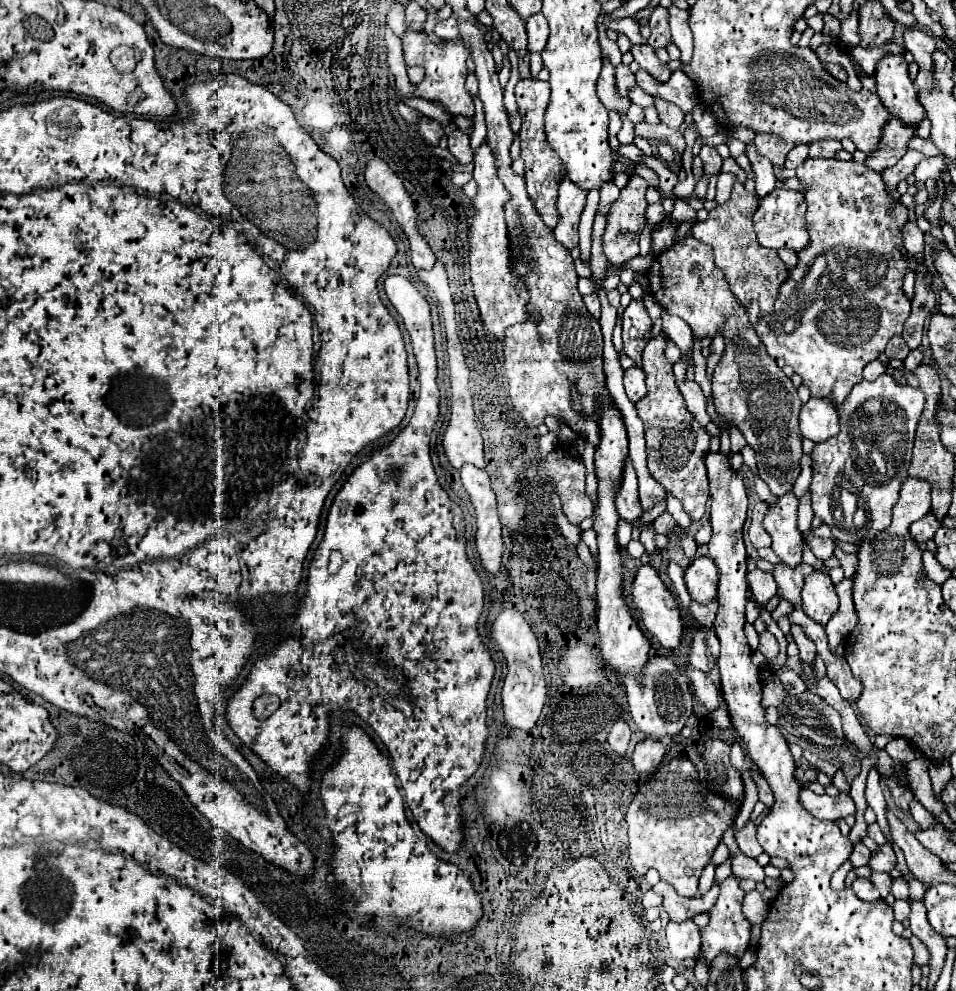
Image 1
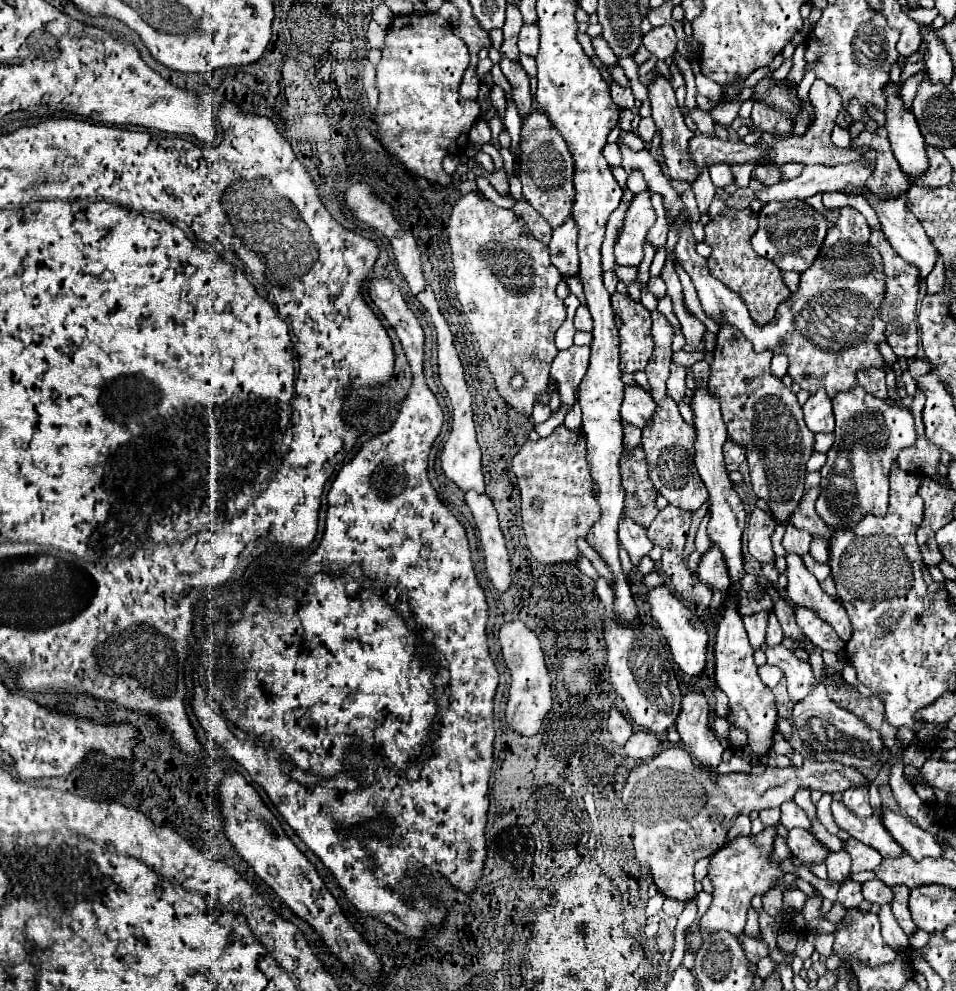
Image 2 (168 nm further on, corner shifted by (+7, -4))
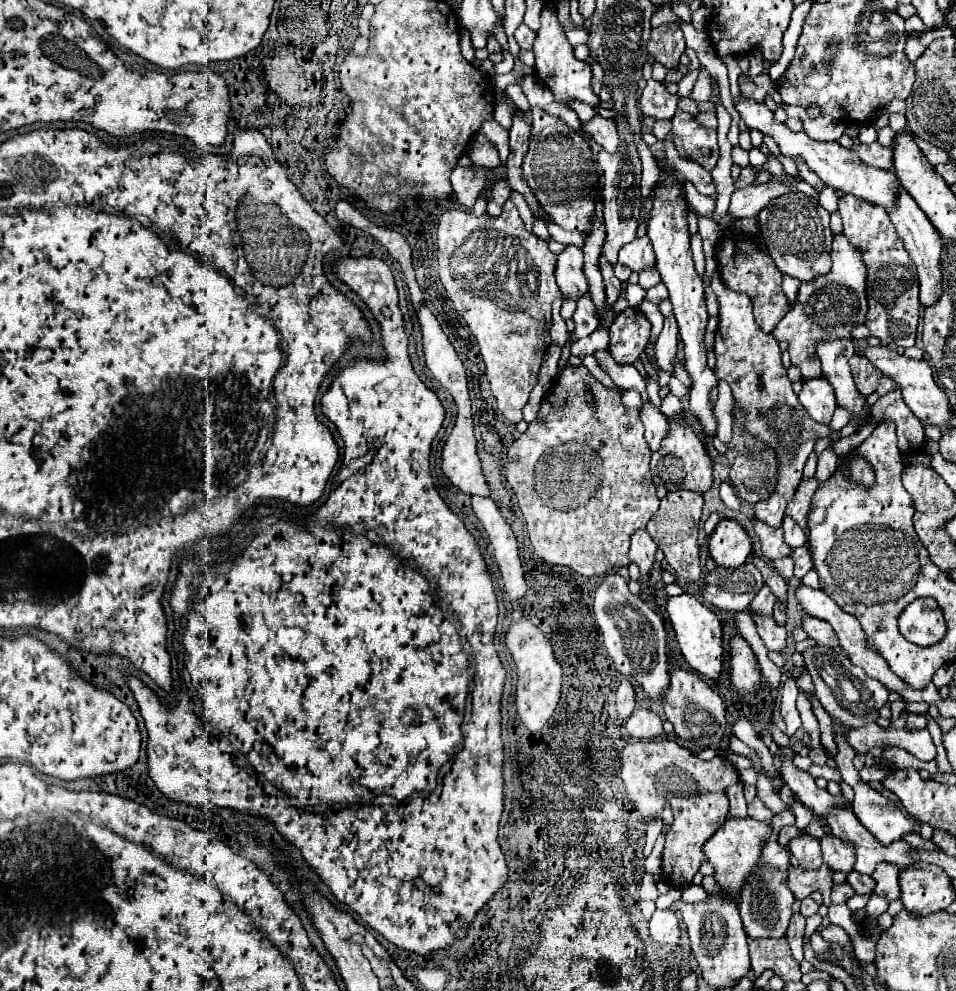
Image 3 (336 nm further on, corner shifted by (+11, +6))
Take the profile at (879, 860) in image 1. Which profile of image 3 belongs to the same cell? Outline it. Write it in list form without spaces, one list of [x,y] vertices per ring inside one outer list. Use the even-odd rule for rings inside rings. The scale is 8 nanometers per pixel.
[[[825,835],[821,839],[821,849],[823,849],[823,861],[833,871],[849,873],[853,869],[853,861],[855,861],[857,855],[853,853],[853,843],[851,841],[841,841],[839,837]]]

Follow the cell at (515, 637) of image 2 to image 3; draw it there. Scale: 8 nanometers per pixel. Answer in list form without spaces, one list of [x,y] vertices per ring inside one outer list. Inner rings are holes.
[[[521,619],[521,621],[517,621],[517,623],[513,623],[509,627],[509,631],[505,633],[505,647],[509,649],[509,653],[511,653],[513,661],[515,661],[517,677],[519,677],[517,691],[515,691],[515,709],[517,709],[517,715],[521,717],[525,727],[535,727],[535,731],[531,731],[531,733],[537,733],[545,725],[545,721],[551,717],[555,707],[557,707],[559,693],[561,693],[561,665],[557,663],[557,659],[553,655],[553,649],[549,645],[549,641],[545,639],[545,635],[541,633],[541,629],[535,627],[527,619]]]

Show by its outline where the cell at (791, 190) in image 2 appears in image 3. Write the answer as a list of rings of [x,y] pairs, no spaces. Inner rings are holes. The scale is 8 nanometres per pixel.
[[[785,175],[785,179],[771,177],[767,183],[753,183],[741,189],[733,191],[731,205],[729,205],[729,215],[743,219],[743,217],[757,217],[757,213],[769,205],[771,199],[781,197],[791,191],[791,185],[801,183],[803,179],[799,175]]]

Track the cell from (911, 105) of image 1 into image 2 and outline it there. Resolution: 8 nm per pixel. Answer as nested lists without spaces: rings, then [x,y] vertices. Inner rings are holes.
[[[893,83],[885,87],[885,95],[889,95],[889,103],[885,111],[887,115],[885,129],[889,133],[891,149],[901,171],[909,177],[909,181],[915,181],[927,173],[929,159],[917,121],[913,119],[913,113],[903,107],[903,101],[899,99],[897,91],[899,91],[897,85]]]

